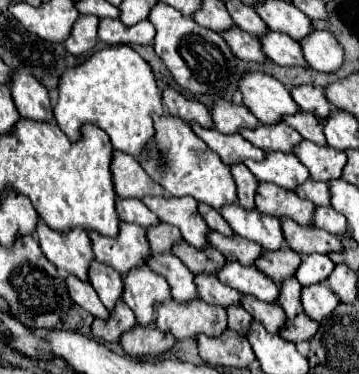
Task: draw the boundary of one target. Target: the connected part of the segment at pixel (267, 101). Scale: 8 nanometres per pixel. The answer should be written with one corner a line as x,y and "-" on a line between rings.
251,72
239,80
243,104
259,118
261,124
279,124
283,116
297,114
299,106
293,102
285,86
269,74

